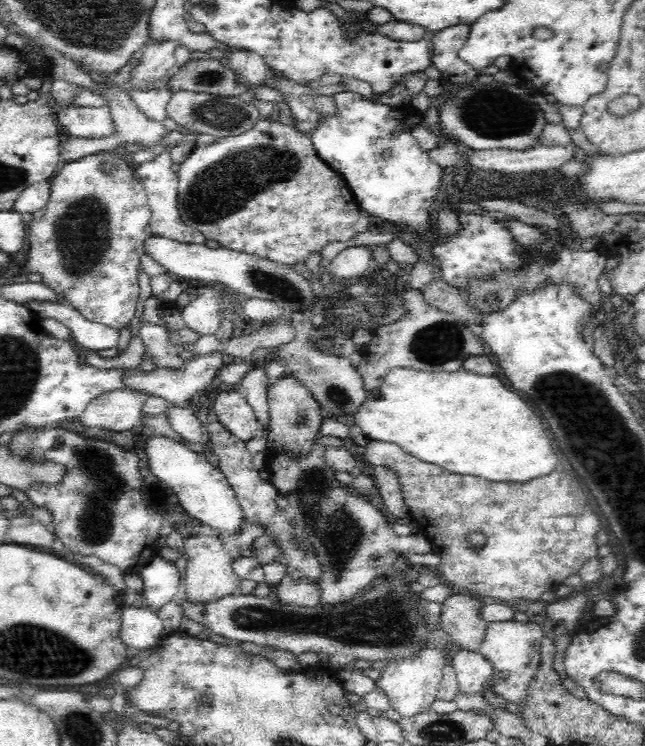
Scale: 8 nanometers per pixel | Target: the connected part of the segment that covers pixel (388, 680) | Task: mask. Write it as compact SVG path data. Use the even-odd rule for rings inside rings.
M424 651L419 657L411 661L390 661L385 663L385 669L381 671L381 679L376 682L387 692L391 706L401 716L414 716L424 712L436 699L436 693L442 680L442 668L445 665L442 651Z

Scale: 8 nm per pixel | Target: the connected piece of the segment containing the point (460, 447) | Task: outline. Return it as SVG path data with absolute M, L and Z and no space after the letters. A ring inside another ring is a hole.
M396 366L396 368L392 368L384 374L382 382L380 382L376 388L365 392L364 400L362 400L361 404L358 404L356 410L354 410L354 422L362 429L362 433L364 433L368 440L371 439L396 444L407 454L417 458L418 461L440 466L453 474L471 475L499 482L526 482L526 480L532 480L532 478L536 478L536 476L544 476L544 474L552 472L554 466L556 466L556 454L554 454L554 448L552 448L552 438L550 438L550 434L546 432L542 420L534 416L532 408L526 404L514 389L512 391L512 389L509 390L506 388L500 381L500 377L500 375L476 374L465 368L457 370L456 372L436 372Z

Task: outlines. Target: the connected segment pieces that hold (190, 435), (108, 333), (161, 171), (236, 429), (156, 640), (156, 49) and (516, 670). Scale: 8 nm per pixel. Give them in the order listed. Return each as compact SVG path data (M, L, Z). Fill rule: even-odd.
M170 404L170 406L166 406L164 414L166 414L168 424L170 424L172 430L184 440L191 443L204 442L204 444L209 441L208 431L204 429L204 425L197 419L195 411L192 411L190 406Z
M30 301L26 305L45 322L60 321L71 330L71 336L82 348L89 351L108 350L118 346L118 328L92 322L70 305L56 305L50 302Z
M174 144L165 146L162 151L153 161L140 163L134 165L135 172L141 178L145 191L147 192L148 208L151 212L151 231L153 237L163 237L170 240L176 240L180 244L202 244L205 245L205 237L196 229L190 229L186 226L180 213L178 212L177 205L177 173L171 169L170 150Z
M223 389L214 400L212 410L236 437L247 442L258 433L257 416L241 390Z
M125 607L122 613L121 639L127 646L148 650L158 646L168 634L163 620L154 610Z
M152 39L146 43L143 48L143 57L134 65L134 69L131 72L133 80L131 85L133 85L134 90L149 90L154 89L159 83L159 79L167 72L174 70L175 64L175 50L182 44L174 39Z
M514 620L487 624L480 652L493 664L495 674L499 677L498 683L490 688L495 695L510 702L524 698L526 684L540 662L540 638L544 638L544 629L534 620L528 623Z

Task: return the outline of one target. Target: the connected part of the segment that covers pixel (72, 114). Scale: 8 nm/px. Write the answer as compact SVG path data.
M68 106L55 110L57 125L69 137L106 136L112 132L109 108L82 108Z

